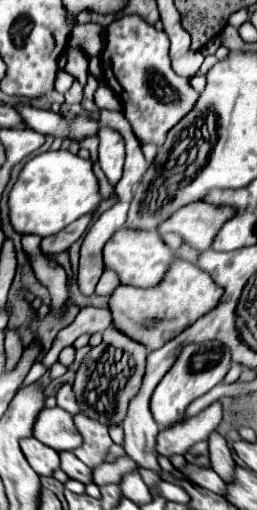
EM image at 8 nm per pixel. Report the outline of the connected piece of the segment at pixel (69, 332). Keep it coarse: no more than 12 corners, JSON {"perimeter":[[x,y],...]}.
{"perimeter":[[84,307],[56,335],[42,359],[46,369],[58,363],[64,347],[84,333],[108,329],[110,309]]}

